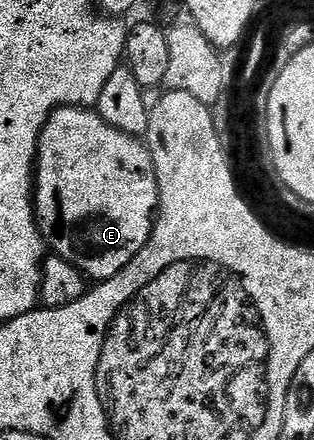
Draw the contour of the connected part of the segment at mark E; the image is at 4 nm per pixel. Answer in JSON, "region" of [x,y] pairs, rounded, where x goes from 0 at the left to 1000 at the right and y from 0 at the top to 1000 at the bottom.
{"region":[[[182,243],[153,266],[153,275],[134,289],[134,309],[121,316],[121,359],[108,382],[108,493],[121,500],[121,527],[134,532],[143,559],[175,580],[188,580],[204,593],[217,593],[287,639],[322,639],[369,630],[382,611],[408,602],[459,566],[459,557],[478,543],[490,518],[490,502],[503,486],[503,414],[497,411],[497,384],[462,323],[449,314],[395,302],[344,275],[312,264],[309,250],[283,243]]]}

